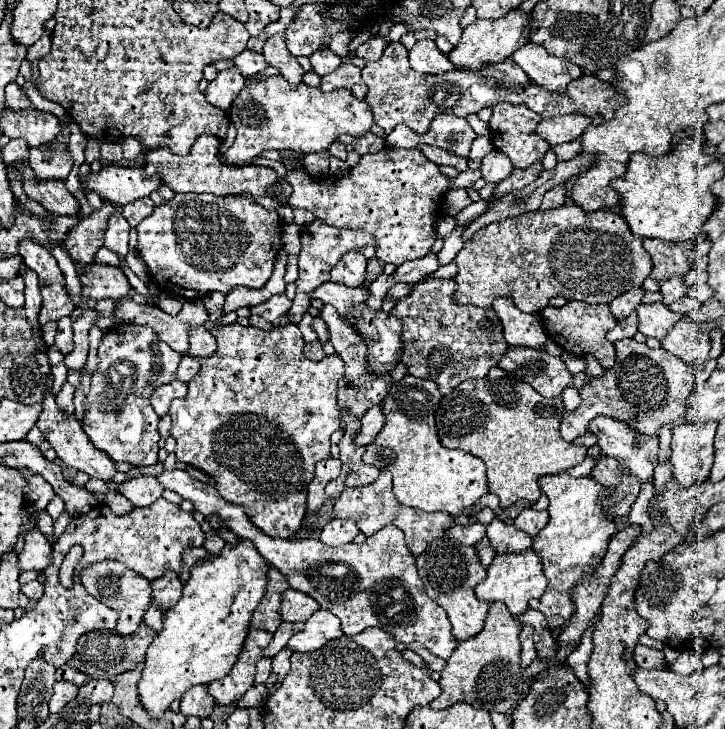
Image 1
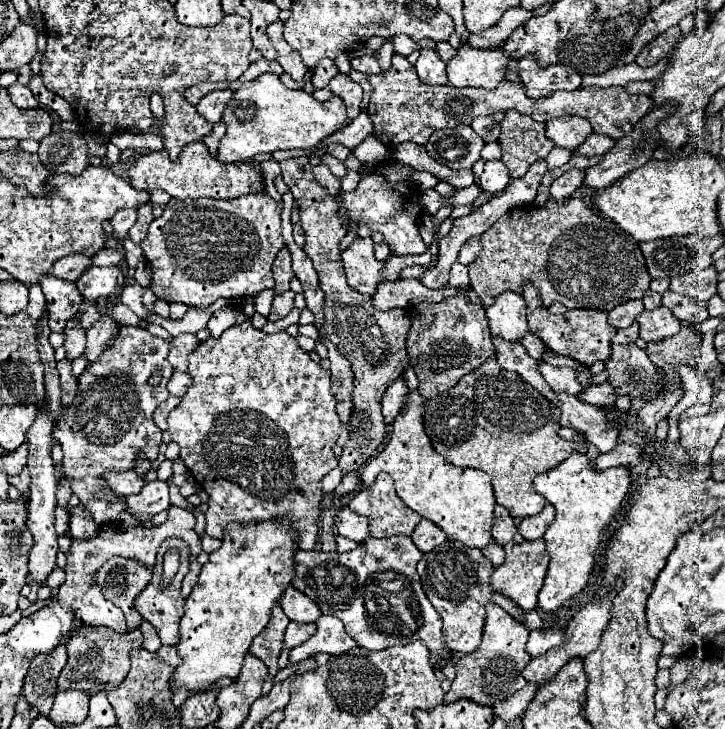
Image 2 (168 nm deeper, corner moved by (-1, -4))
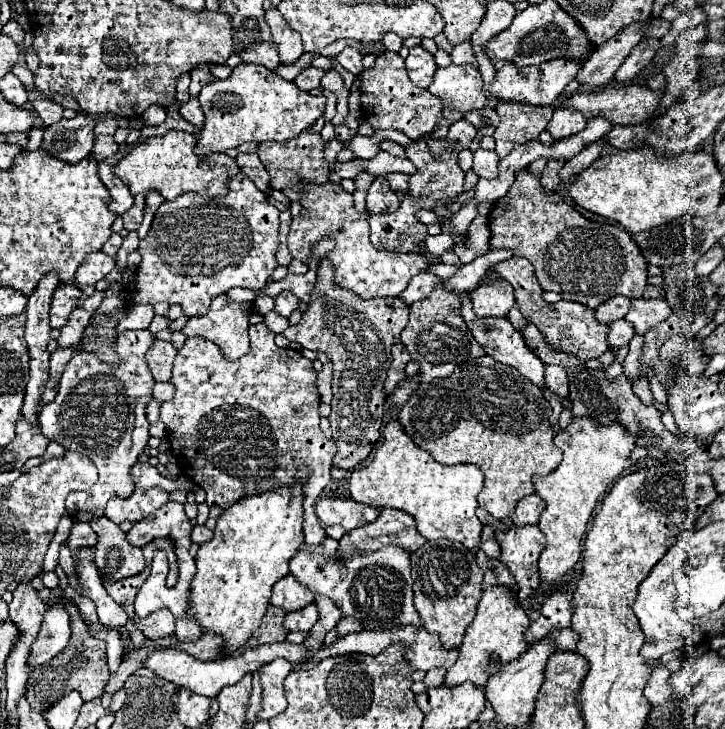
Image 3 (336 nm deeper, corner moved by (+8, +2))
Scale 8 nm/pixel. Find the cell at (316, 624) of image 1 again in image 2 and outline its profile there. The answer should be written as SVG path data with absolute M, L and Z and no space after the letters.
M320 616L316 620L316 634L304 644L290 650L290 662L306 660L316 652L340 654L354 646L356 642L352 640L352 636L348 636L348 632L344 630L344 624L336 616Z

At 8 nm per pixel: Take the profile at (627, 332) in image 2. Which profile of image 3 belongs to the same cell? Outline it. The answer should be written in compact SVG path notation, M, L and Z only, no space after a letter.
M615 320L609 328L611 328L609 330L609 344L615 346L615 348L627 346L629 340L633 338L633 334L635 334L633 326L627 320Z

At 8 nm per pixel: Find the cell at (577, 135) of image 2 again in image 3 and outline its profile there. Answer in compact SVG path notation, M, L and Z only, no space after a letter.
M557 108L553 112L551 122L547 124L547 130L555 140L559 140L581 132L585 126L587 126L587 118L581 112L575 112L571 108Z

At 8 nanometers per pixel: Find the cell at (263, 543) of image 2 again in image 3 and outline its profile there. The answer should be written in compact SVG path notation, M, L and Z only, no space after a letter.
M299 466L291 486L235 502L219 516L213 540L199 548L189 614L201 622L205 632L223 636L223 652L235 652L257 630L269 606L273 584L289 574L289 560L303 546L303 484L309 472L307 466Z

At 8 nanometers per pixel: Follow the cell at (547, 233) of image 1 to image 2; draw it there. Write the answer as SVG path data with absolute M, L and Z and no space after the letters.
M566 198L564 202L548 200L542 208L514 208L494 222L484 234L480 234L480 246L482 254L472 264L468 264L468 274L470 290L480 296L484 308L488 308L496 296L506 290L520 294L524 284L530 282L538 290L544 308L554 302L562 302L566 308L594 308L610 312L618 304L642 298L652 280L638 242L614 222L594 214L592 208L580 198Z

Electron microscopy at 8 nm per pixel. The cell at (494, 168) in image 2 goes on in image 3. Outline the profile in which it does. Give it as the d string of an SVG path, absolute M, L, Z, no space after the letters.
M477 148L473 152L473 170L479 178L495 178L497 176L497 164L499 164L499 156L495 154L495 150Z

